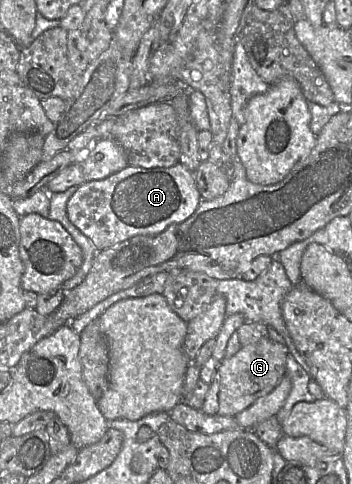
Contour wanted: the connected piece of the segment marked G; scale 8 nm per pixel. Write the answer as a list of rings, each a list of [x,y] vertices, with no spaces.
[[[269,337],[256,343],[242,346],[230,358],[219,362],[212,383],[201,408],[207,415],[235,416],[242,412],[257,399],[269,394],[286,375],[286,358],[289,353],[285,344],[275,342]]]

